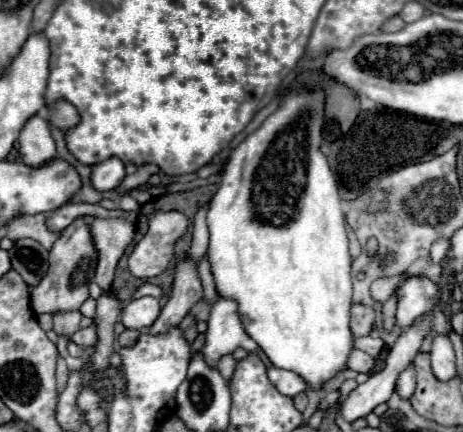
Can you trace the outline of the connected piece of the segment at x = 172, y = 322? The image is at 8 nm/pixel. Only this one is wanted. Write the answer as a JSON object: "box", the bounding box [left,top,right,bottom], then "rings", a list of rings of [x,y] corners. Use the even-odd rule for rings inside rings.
{"box":[149,255,203,335],"rings":[[[189,255],[175,261],[175,281],[169,291],[167,305],[161,309],[161,315],[157,321],[149,327],[151,335],[165,333],[167,329],[181,323],[181,319],[189,313],[193,305],[197,305],[203,299],[203,285],[197,275],[195,261],[191,261]]]}

